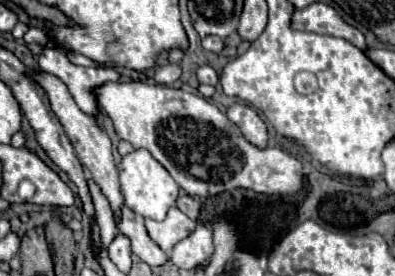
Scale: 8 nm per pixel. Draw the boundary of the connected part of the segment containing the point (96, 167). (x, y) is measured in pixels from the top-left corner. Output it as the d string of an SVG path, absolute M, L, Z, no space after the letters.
M31 71L29 77L31 77L37 85L43 85L43 89L45 89L45 93L47 93L47 99L49 99L49 105L51 105L51 111L55 113L55 117L57 117L59 123L63 125L63 129L65 129L65 133L67 133L71 145L75 147L75 153L77 153L79 161L89 169L89 175L91 175L91 177L95 179L95 183L101 187L103 195L109 199L111 209L113 209L113 213L115 213L115 217L117 217L119 207L121 207L121 203L123 203L123 197L121 197L121 193L119 193L117 167L115 167L113 155L111 155L111 139L107 137L105 129L97 123L97 119L95 119L93 115L87 115L87 113L83 113L83 111L77 107L75 99L71 97L69 89L65 87L65 83L59 81L55 75L45 73L45 71Z

